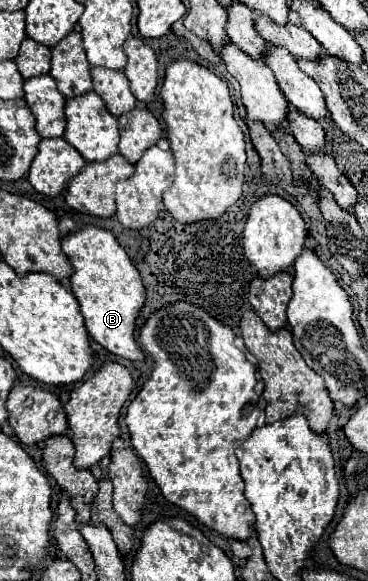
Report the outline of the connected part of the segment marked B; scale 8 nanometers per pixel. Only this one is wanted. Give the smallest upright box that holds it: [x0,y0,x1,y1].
[62,224,146,360]

